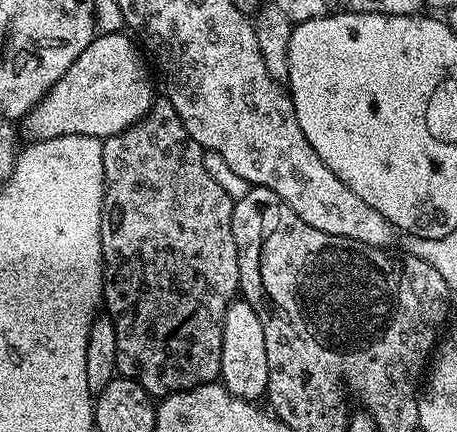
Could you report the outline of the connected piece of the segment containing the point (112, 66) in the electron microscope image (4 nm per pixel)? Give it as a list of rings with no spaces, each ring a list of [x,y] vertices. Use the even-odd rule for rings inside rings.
[[[119,32],[96,35],[41,102],[21,118],[22,135],[31,142],[65,134],[106,138],[136,124],[151,108],[157,93],[151,89],[144,53],[127,36]]]

